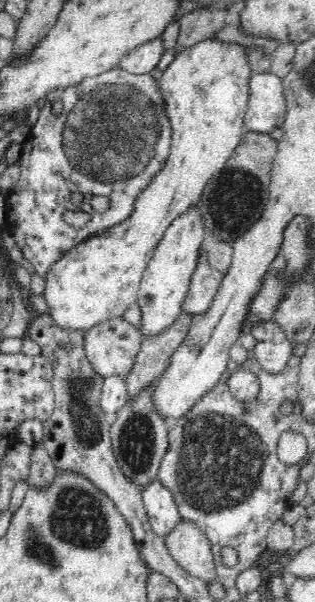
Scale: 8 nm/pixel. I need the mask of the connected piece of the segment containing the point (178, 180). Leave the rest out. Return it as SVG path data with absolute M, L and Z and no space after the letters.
M211 37L209 39L203 39L203 41L195 43L193 47L189 47L179 52L176 55L176 58L162 72L159 80L159 87L163 96L163 101L165 102L166 116L168 117L170 126L172 127L171 147L167 161L159 170L159 173L155 174L155 177L138 195L138 198L134 203L135 209L133 211L133 215L131 215L129 219L125 219L125 221L119 223L119 225L115 225L115 227L111 227L108 230L103 231L99 236L94 236L88 241L79 243L78 246L74 246L67 254L65 254L62 259L59 259L59 262L51 265L51 269L49 269L50 273L45 277L46 287L44 288L43 297L48 305L46 313L49 313L51 318L55 320L55 323L59 325L59 327L68 330L86 332L93 326L99 325L99 323L103 323L103 321L107 321L107 319L122 317L125 311L129 309L131 303L135 303L138 300L140 282L142 281L143 273L145 272L148 262L154 257L156 246L163 240L164 233L171 226L171 223L174 223L175 219L178 219L181 215L184 215L192 208L198 207L199 197L201 197L201 193L204 192L207 183L209 183L213 175L216 175L218 171L221 171L222 167L225 167L226 161L234 154L235 147L239 145L240 139L246 132L244 127L244 115L248 106L250 75L253 73L248 59L246 58L247 54L247 47L243 47L238 43L221 43L220 41L215 41L214 37Z

